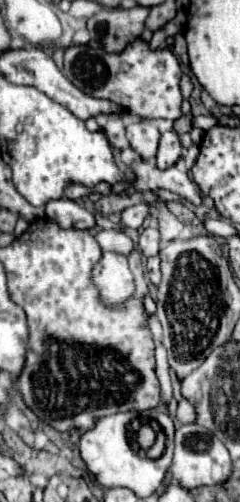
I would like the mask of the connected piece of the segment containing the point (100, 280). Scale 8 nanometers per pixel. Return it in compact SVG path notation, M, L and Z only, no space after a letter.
M104 253L92 277L106 305L120 305L120 301L126 301L134 293L134 277L124 255Z

